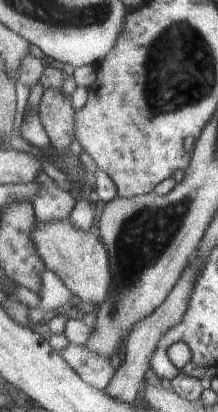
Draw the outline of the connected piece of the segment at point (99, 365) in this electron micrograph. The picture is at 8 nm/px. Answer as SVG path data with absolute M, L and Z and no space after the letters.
M69 345L62 351L63 357L76 369L89 385L106 391L112 384L118 369L111 363L111 357L91 351L85 345Z

